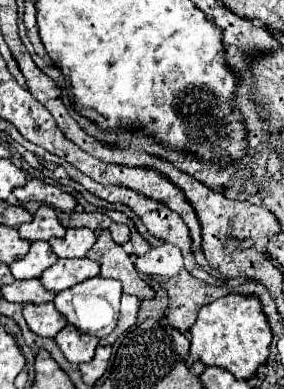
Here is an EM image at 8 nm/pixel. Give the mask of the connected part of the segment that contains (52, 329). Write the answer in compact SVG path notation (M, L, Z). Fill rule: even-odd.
M53 302L25 304L23 316L27 320L27 326L39 336L55 336L67 324L67 320L55 310Z

